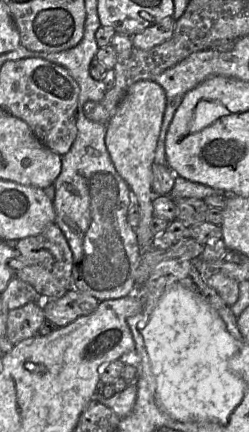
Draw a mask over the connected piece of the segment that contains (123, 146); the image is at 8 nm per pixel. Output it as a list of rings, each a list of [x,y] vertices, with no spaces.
[[[149,80],[138,81],[138,82],[134,83],[132,86],[130,86],[126,95],[124,96],[121,103],[117,107],[117,110],[116,110],[114,116],[106,124],[105,145],[109,152],[111,161],[112,161],[116,171],[119,173],[119,175],[125,180],[125,182],[129,186],[134,200],[137,201],[137,203],[139,204],[139,207],[140,207],[141,219],[140,219],[139,224],[137,225],[137,227],[134,230],[137,235],[137,241],[138,241],[139,247],[141,249],[141,252],[143,250],[148,250],[150,248],[153,248],[152,241],[153,241],[154,234],[152,233],[151,226],[150,226],[151,220],[154,217],[152,200],[155,198],[155,196],[161,196],[161,195],[154,195],[154,193],[152,192],[152,186],[151,186],[151,184],[152,184],[152,165],[154,164],[155,152],[156,152],[157,142],[158,142],[158,138],[160,135],[160,131],[161,131],[165,108],[166,108],[166,94],[165,94],[165,91],[163,90],[163,88],[160,85],[158,85],[155,81],[149,81]]]

